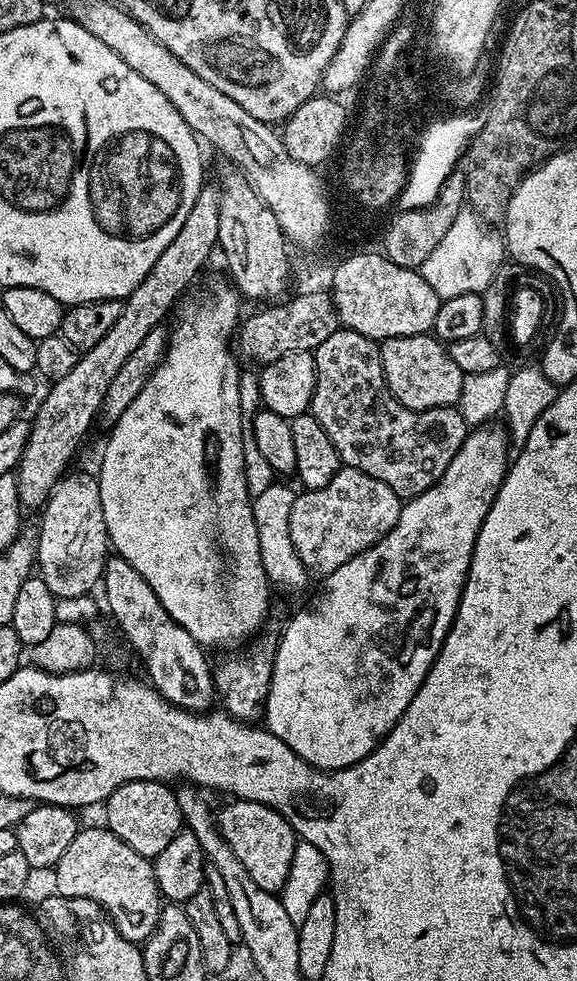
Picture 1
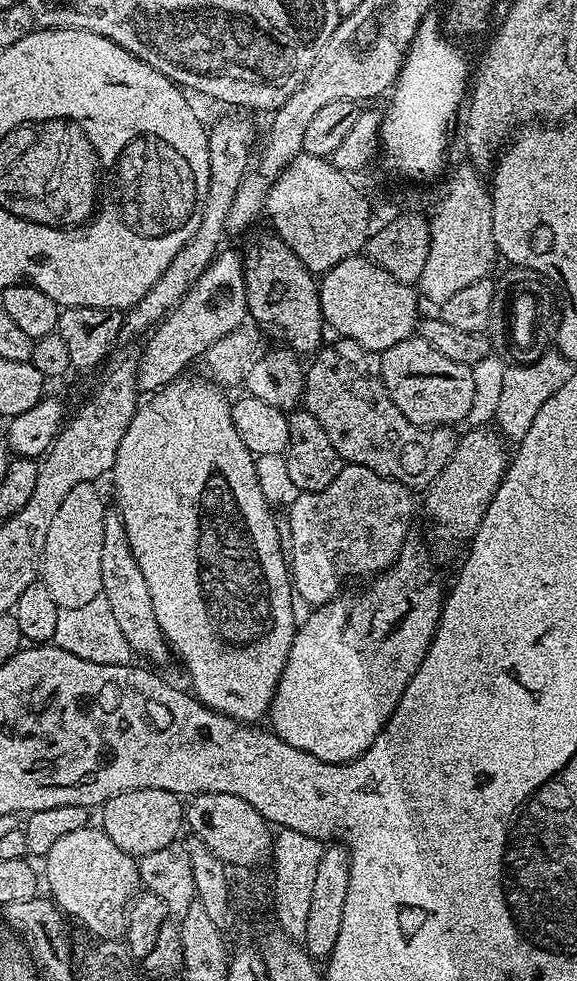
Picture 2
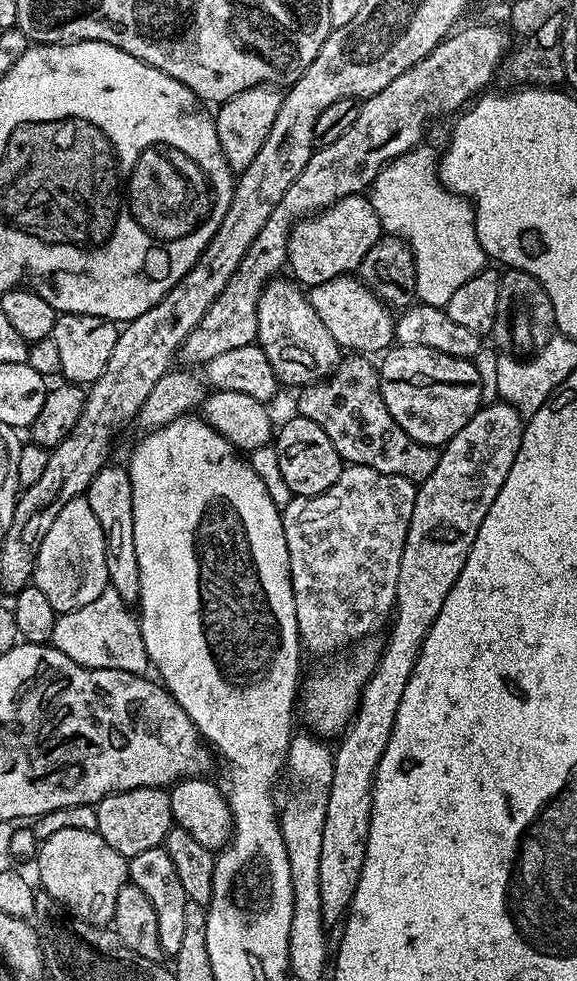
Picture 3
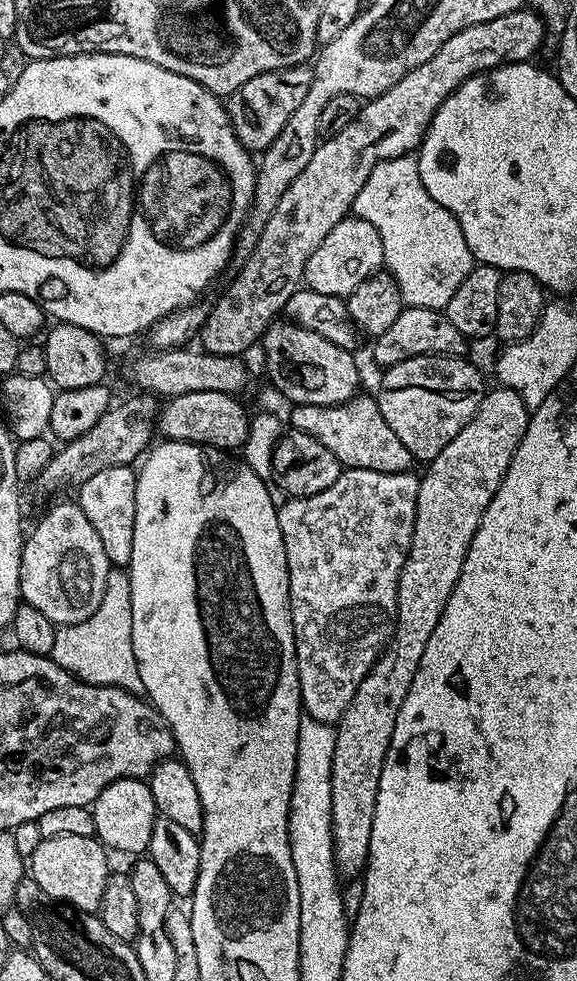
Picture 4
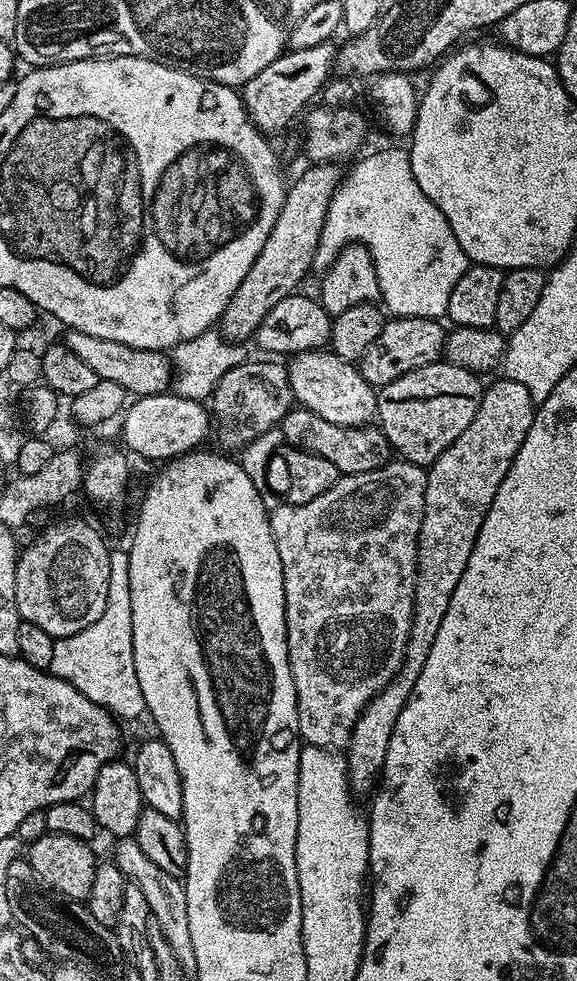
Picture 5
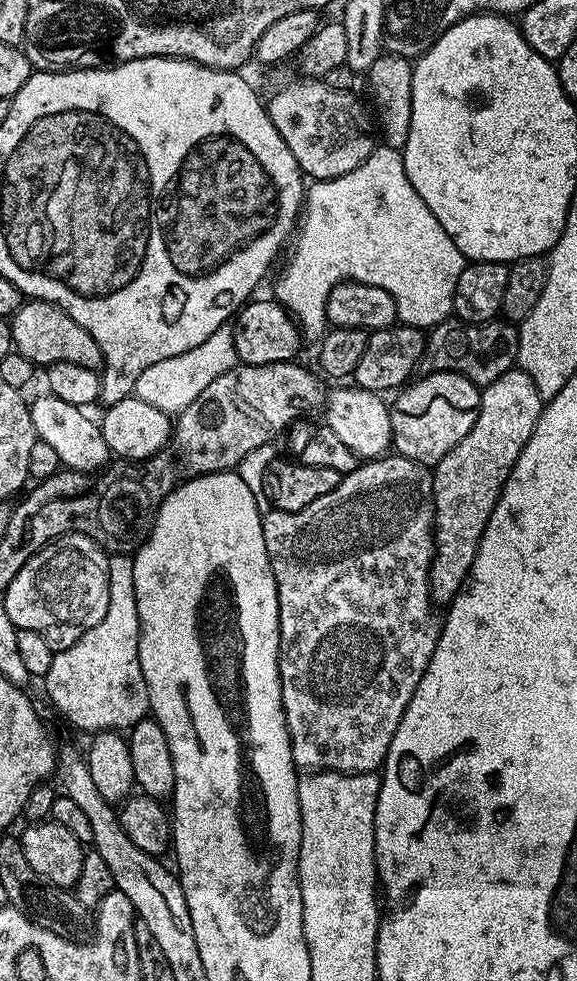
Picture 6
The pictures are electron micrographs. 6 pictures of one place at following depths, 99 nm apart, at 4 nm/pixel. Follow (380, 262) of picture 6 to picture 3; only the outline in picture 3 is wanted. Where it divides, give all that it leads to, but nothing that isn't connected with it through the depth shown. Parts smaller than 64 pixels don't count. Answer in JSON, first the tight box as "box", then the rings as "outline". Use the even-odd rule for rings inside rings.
{"box":[370,142,486,309],"outline":[[[421,142],[384,166],[376,175],[370,189],[370,199],[380,219],[381,229],[405,241],[412,249],[416,260],[416,300],[422,304],[447,309],[450,298],[465,282],[470,282],[486,266],[486,257],[478,242],[476,233],[476,213],[473,205],[465,197],[449,192],[440,183],[438,172],[438,152]]]}

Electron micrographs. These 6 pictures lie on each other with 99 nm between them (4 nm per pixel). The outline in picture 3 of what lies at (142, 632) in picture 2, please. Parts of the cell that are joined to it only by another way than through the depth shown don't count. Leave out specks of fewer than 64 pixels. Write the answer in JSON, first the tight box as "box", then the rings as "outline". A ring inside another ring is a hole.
{"box":[87,466,140,605],"outline":[[[105,466],[90,482],[87,490],[90,510],[94,510],[94,518],[102,526],[102,534],[106,542],[106,574],[108,583],[130,605],[140,599],[140,571],[138,570],[138,554],[134,554],[134,514],[132,513],[132,487],[127,467],[112,468]]]}

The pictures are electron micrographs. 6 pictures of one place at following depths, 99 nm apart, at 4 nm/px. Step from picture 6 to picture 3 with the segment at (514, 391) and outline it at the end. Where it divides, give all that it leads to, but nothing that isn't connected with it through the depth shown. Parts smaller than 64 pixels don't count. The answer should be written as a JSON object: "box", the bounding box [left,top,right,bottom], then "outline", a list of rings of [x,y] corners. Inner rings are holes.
{"box":[318,402,525,925],"outline":[[[503,402],[485,403],[470,418],[470,422],[466,422],[466,426],[462,426],[462,430],[458,430],[458,434],[454,434],[454,438],[443,445],[438,466],[434,466],[434,474],[419,481],[414,514],[410,518],[410,530],[406,534],[406,546],[402,550],[402,562],[398,566],[394,605],[396,625],[384,644],[384,653],[379,653],[371,676],[360,689],[360,704],[356,707],[356,715],[339,737],[340,745],[335,745],[334,748],[334,774],[328,791],[322,830],[322,858],[318,858],[318,894],[322,897],[322,918],[325,925],[339,925],[347,917],[348,907],[358,890],[358,878],[362,878],[362,866],[366,862],[366,842],[372,817],[372,780],[376,777],[376,767],[386,750],[386,742],[390,742],[394,718],[398,714],[398,702],[402,702],[402,690],[406,690],[406,682],[414,670],[420,648],[446,602],[446,594],[450,594],[454,582],[458,582],[458,574],[462,574],[462,566],[478,534],[478,526],[482,526],[482,518],[486,518],[494,498],[498,498],[498,490],[502,490],[502,482],[506,482],[506,474],[510,474],[510,466],[514,466],[524,425],[525,421],[520,412],[514,410],[514,406]]]}

